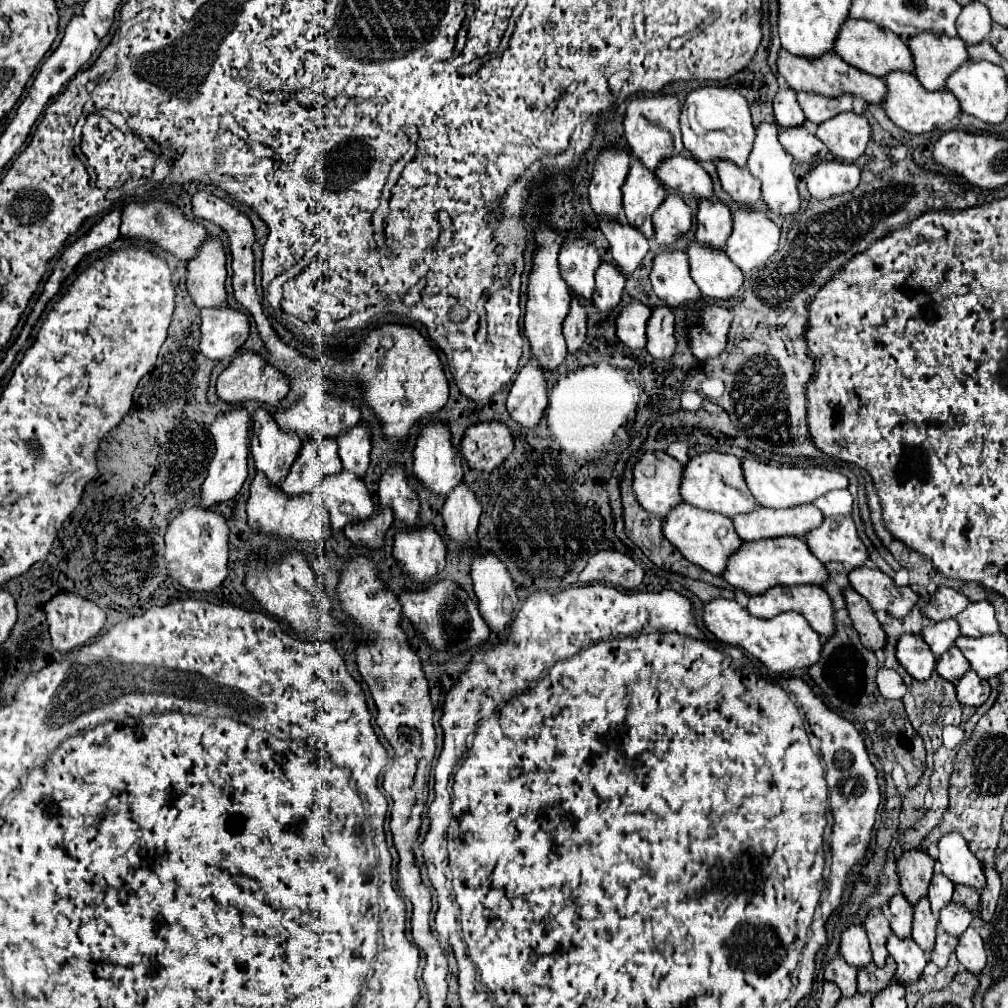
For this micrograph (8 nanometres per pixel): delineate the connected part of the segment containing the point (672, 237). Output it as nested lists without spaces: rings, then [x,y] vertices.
[[[668,194],[654,214],[656,242],[664,248],[676,244],[692,228],[692,212],[678,194]]]

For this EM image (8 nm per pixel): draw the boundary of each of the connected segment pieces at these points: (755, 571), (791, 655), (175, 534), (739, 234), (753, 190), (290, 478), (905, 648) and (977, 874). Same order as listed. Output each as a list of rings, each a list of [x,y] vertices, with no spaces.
[[[782,536],[760,542],[744,542],[740,550],[730,558],[728,568],[724,572],[724,580],[746,594],[760,596],[774,586],[800,586],[800,584],[822,586],[824,580],[828,580],[828,570],[820,560],[816,560],[816,556],[812,556],[804,538]]]
[[[712,600],[704,608],[704,622],[706,628],[722,642],[738,646],[758,658],[770,672],[784,674],[792,670],[808,670],[812,664],[820,660],[822,642],[820,636],[810,628],[804,616],[798,612],[782,612],[770,620],[754,618],[746,612],[736,600]]]
[[[194,506],[170,522],[164,540],[166,568],[184,588],[192,592],[212,592],[228,578],[228,526],[222,514]]]
[[[738,210],[734,214],[734,230],[726,244],[726,256],[744,272],[762,268],[778,250],[778,226],[754,210]]]
[[[722,160],[716,164],[722,188],[740,208],[754,208],[760,200],[760,182],[748,172],[748,168],[738,168],[736,164]]]
[[[318,436],[302,444],[300,454],[290,468],[290,474],[280,484],[280,488],[288,496],[312,494],[324,476],[334,476],[340,470],[342,464],[338,458],[336,440]]]
[[[900,636],[896,656],[908,674],[916,680],[928,680],[936,672],[936,656],[932,656],[932,650],[928,644],[924,644],[924,640],[920,640],[920,636]]]
[[[948,834],[938,842],[938,862],[942,864],[944,876],[954,884],[976,888],[978,892],[986,886],[986,876],[980,860],[970,852],[966,840],[960,834]]]

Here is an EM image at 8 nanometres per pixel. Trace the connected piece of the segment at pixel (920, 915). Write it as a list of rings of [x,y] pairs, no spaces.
[[[928,898],[920,900],[916,906],[914,906],[914,924],[912,924],[912,940],[924,948],[926,954],[932,952],[934,944],[936,944],[936,926],[938,926],[938,920],[936,916],[932,914],[930,910],[930,902]]]

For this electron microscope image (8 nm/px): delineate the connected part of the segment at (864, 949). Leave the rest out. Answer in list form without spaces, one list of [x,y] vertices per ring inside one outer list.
[[[850,926],[842,934],[840,954],[848,964],[854,964],[854,968],[864,968],[864,964],[872,962],[868,936],[866,936],[866,930],[862,926]]]

